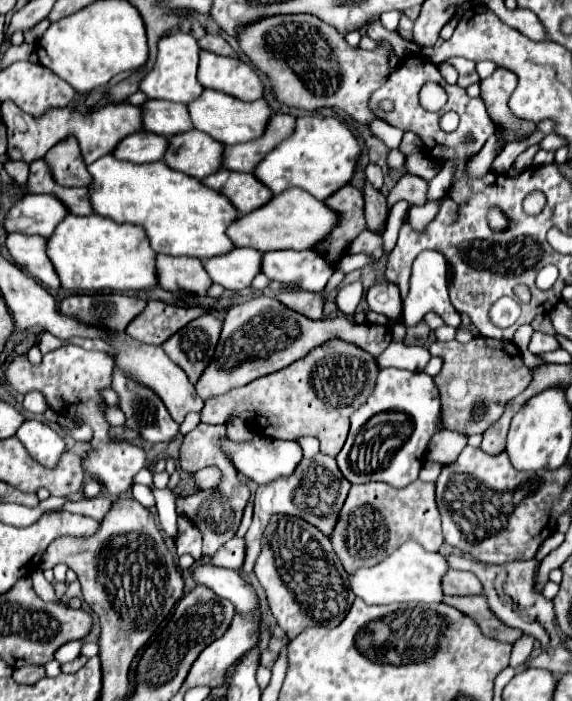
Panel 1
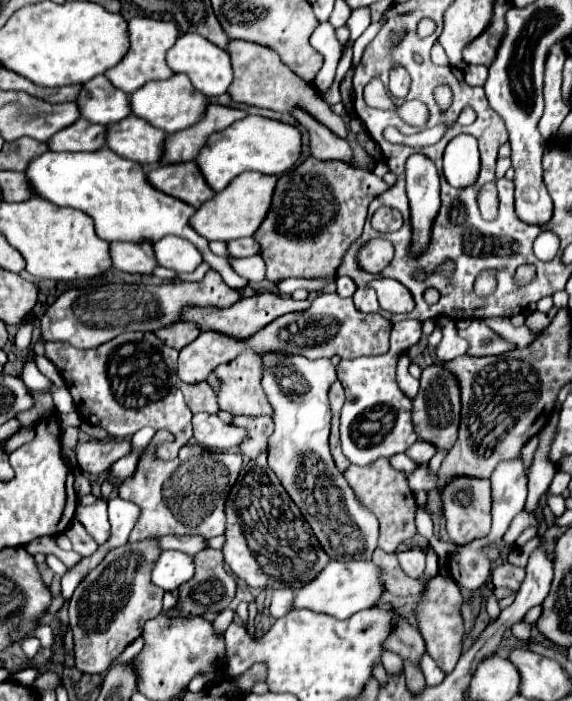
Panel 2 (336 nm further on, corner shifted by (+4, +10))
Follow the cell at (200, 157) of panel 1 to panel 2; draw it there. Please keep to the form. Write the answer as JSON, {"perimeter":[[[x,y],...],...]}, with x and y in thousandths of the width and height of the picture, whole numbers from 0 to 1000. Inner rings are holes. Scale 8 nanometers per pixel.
{"perimeter":[[[219,167],[201,178],[187,181],[187,207],[198,218],[240,230],[247,235],[274,233],[285,221],[288,190],[267,184],[243,167]]]}

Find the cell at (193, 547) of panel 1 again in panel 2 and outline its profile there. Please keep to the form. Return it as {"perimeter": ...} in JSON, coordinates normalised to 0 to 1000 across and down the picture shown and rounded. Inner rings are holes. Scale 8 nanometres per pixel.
{"perimeter":[[[274,769],[219,775],[194,783],[135,835],[117,869],[131,914],[131,951],[138,957],[180,960],[247,906],[250,892],[281,874],[285,843],[264,832],[264,812],[278,789]]]}

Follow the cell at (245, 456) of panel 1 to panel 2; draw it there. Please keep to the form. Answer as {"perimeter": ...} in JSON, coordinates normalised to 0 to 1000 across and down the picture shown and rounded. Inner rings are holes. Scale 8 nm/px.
{"perimeter":[[[337,592],[337,623],[351,638],[365,643],[404,643],[428,626],[428,621],[428,612],[390,603],[379,592]]]}

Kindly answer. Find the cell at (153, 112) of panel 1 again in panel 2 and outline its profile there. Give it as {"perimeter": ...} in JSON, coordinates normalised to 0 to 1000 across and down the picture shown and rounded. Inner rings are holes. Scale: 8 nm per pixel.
{"perimeter":[[[173,107],[142,124],[131,147],[138,150],[138,161],[145,170],[177,178],[194,178],[229,161],[222,141],[222,133],[201,127],[187,116],[187,110]]]}

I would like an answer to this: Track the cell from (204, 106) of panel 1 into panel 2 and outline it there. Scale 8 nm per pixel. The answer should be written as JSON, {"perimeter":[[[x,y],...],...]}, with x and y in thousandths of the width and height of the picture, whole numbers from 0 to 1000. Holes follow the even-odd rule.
{"perimeter":[[[309,104],[299,107],[295,113],[281,113],[281,116],[257,116],[257,121],[250,121],[250,127],[240,127],[236,133],[229,133],[226,138],[229,144],[229,161],[250,173],[257,173],[260,178],[285,184],[288,190],[306,190],[313,184],[323,184],[330,178],[337,178],[341,173],[348,173],[355,167],[355,158],[362,155],[362,138],[355,133],[348,133],[327,107]]]}

